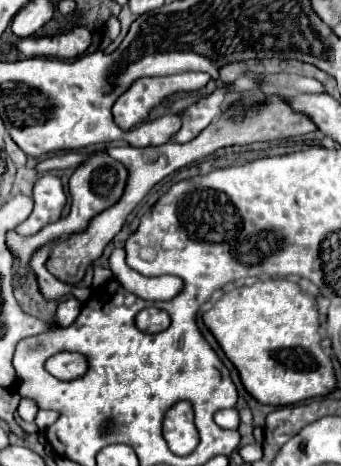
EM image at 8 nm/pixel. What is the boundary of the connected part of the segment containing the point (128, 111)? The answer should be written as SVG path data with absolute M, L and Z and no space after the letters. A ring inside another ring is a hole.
M178 72L170 76L138 78L114 104L114 122L122 130L132 130L154 106L176 92L196 92L206 86L206 72Z

